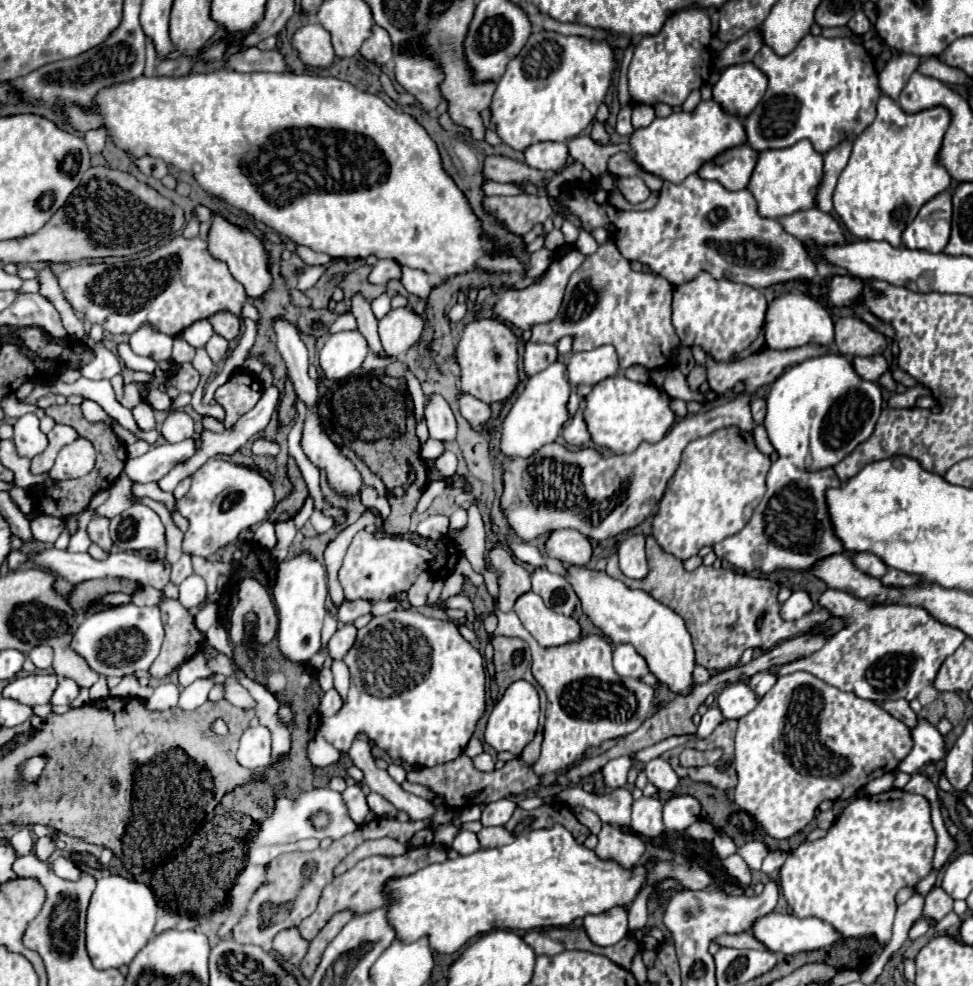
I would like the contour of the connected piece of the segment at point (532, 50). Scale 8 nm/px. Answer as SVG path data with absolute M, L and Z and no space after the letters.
M536 31L530 35L524 49L508 63L506 73L498 81L492 97L492 121L498 127L500 139L516 151L540 141L568 141L578 137L596 117L598 107L604 103L614 69L618 67L614 49L608 41L594 41L580 35L560 35L554 31Z

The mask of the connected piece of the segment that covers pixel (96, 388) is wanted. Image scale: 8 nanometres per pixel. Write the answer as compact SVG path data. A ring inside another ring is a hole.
M80 377L76 383L72 383L72 385L66 385L66 383L52 383L50 385L52 387L52 391L56 393L56 395L72 395L72 393L76 393L76 395L82 395L82 397L86 397L86 399L92 399L92 401L96 401L112 419L116 419L122 427L126 427L126 429L130 429L132 433L136 433L140 439L144 439L150 447L154 447L156 445L156 441L158 441L158 431L148 431L148 433L144 433L144 431L140 431L138 429L138 425L136 425L136 421L134 421L134 417L132 417L132 411L130 409L126 409L126 407L122 407L118 401L116 401L116 397L114 397L114 389L112 389L112 385L110 385L110 381L90 381L90 379L84 379L84 377Z

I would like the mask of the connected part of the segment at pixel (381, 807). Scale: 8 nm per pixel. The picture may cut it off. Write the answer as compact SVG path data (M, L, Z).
M370 791L366 795L366 803L378 817L396 817L396 807L392 803L388 803L384 797L380 797L380 793Z

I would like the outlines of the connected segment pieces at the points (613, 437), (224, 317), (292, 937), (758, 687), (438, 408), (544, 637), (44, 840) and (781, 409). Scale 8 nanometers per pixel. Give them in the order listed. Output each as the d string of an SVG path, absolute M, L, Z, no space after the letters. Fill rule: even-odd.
M624 375L608 377L594 385L588 393L588 403L584 411L584 421L592 435L596 447L608 447L614 453L630 453L642 441L660 441L670 427L676 423L676 413L670 407L672 397L650 383L634 383Z
M214 313L208 321L212 323L214 331L228 341L240 335L240 319L234 313Z
M284 929L274 937L274 951L280 953L288 963L300 963L308 951L308 941L300 937L300 929Z
M758 671L756 675L750 677L750 687L758 693L758 695L764 695L772 689L772 685L778 681L778 677L772 673L772 671Z
M432 393L426 401L426 423L432 439L454 441L456 439L456 419L450 405L442 395Z
M532 591L522 593L516 599L514 613L542 647L570 643L580 637L580 625L574 617L552 613L552 609L544 605L542 597Z
M54 831L54 835L44 835L36 841L36 857L40 861L46 861L56 851L56 835L58 833Z
M826 353L820 357L806 359L790 369L786 369L770 387L766 397L766 417L764 427L768 431L770 443L780 457L792 457L798 465L808 467L808 471L834 467L848 453L852 453L862 441L866 441L880 417L882 391L878 383L864 381L856 369L852 369L852 359L842 353Z

